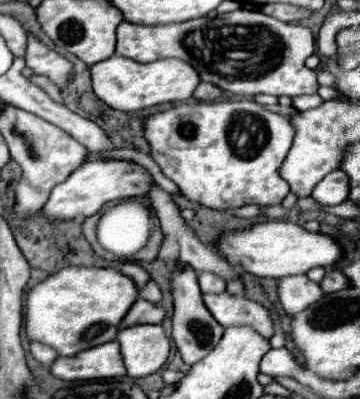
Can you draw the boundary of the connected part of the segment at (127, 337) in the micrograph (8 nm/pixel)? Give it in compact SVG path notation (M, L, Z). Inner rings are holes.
M133 325L133 327L125 327L119 331L117 341L121 343L121 353L125 359L125 367L127 367L127 375L131 379L139 379L139 377L147 377L155 371L159 371L163 367L163 363L169 357L169 337L165 335L163 325Z

